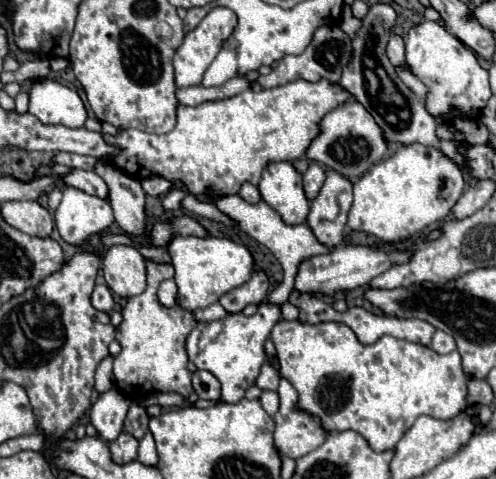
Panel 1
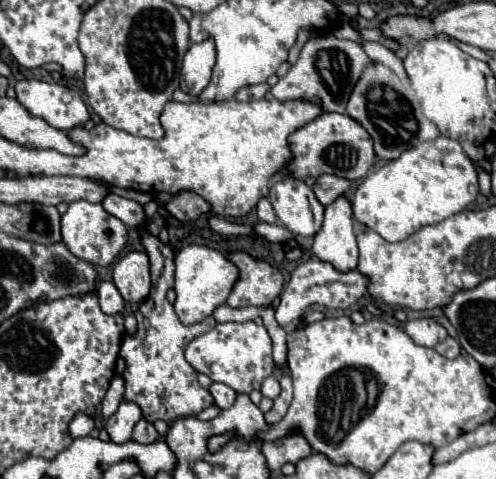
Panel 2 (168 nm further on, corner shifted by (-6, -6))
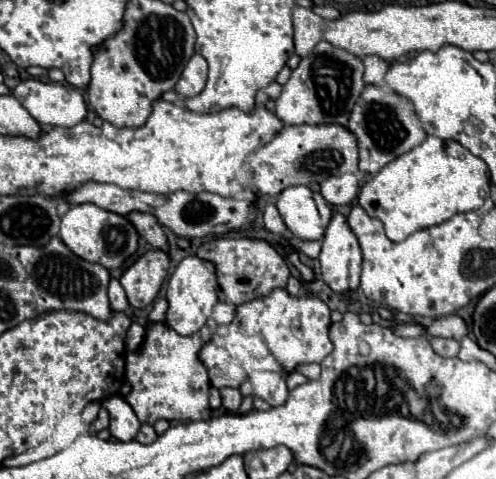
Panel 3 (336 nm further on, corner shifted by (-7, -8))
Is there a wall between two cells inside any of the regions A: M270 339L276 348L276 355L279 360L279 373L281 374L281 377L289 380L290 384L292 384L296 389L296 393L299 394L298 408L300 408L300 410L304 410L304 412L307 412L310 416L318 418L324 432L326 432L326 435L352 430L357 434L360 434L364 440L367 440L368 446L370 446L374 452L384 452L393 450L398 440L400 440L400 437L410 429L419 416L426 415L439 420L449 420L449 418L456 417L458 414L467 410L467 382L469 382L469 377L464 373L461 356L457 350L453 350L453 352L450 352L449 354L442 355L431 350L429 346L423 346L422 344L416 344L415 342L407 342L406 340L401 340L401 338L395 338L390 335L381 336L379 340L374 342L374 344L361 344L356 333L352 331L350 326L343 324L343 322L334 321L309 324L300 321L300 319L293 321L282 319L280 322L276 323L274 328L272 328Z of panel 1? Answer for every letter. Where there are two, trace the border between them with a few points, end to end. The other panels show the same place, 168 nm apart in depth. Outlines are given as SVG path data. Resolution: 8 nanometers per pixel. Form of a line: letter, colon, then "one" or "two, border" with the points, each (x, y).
A: one

